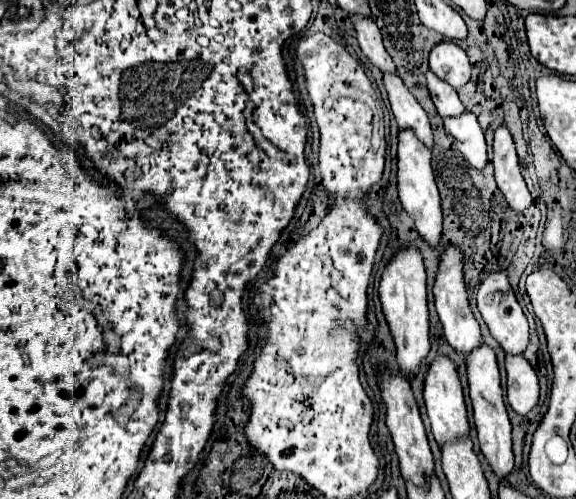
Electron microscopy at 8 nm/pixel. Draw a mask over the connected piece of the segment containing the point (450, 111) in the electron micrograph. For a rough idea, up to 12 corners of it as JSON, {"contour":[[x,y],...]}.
{"contour":[[427,69],[427,87],[441,117],[465,111],[457,91]]}

